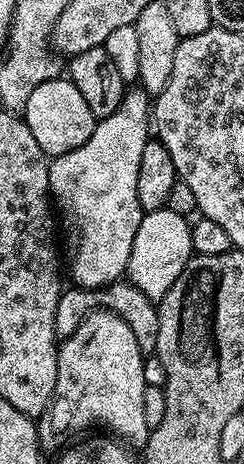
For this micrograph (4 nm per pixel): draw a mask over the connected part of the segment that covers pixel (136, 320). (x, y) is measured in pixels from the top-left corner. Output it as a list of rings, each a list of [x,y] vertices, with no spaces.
[[[126,279],[112,281],[110,285],[102,288],[70,287],[64,288],[57,299],[57,315],[55,316],[55,328],[60,334],[72,333],[86,317],[95,309],[108,309],[116,313],[137,335],[137,343],[144,355],[155,353],[157,347],[157,331],[159,330],[159,311],[156,302],[150,301],[137,286]]]

